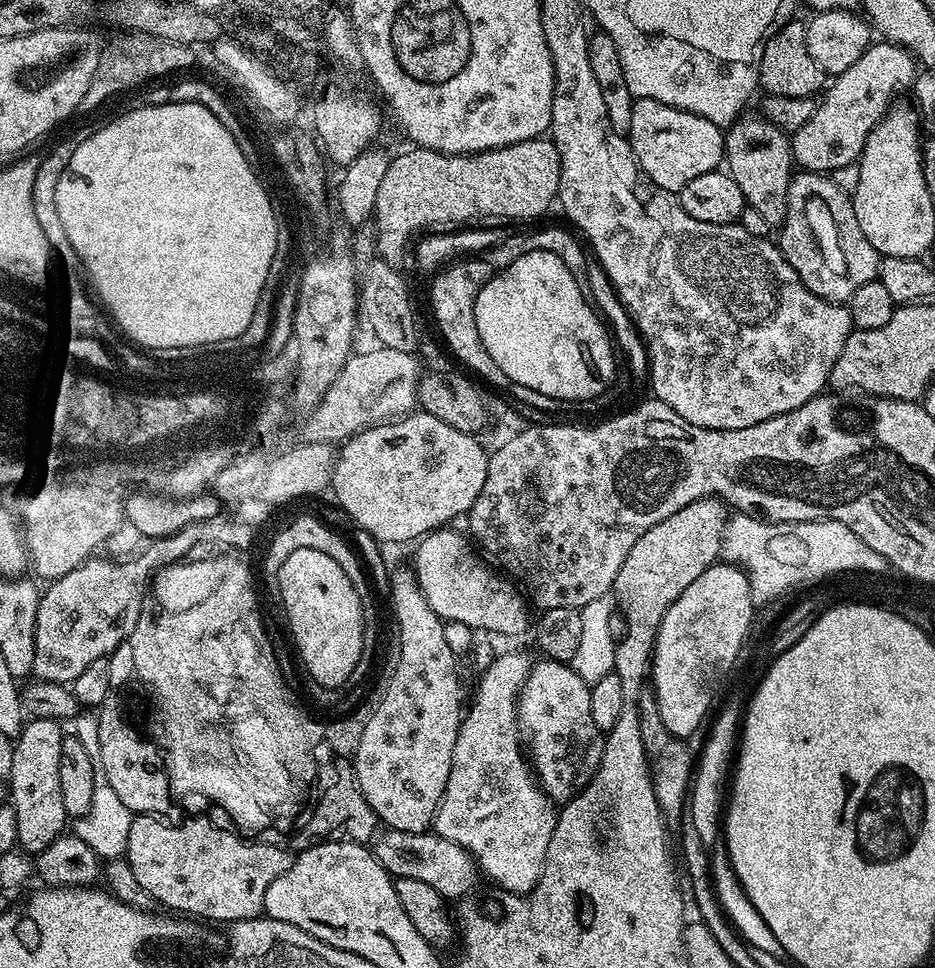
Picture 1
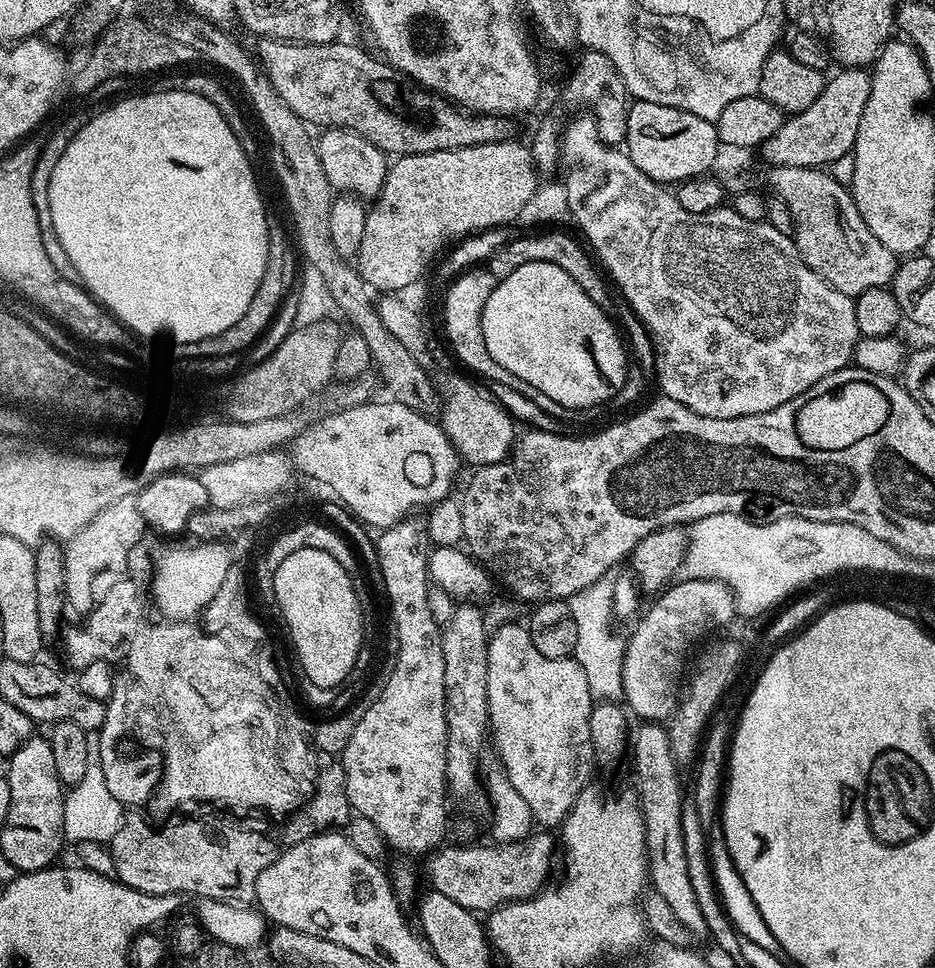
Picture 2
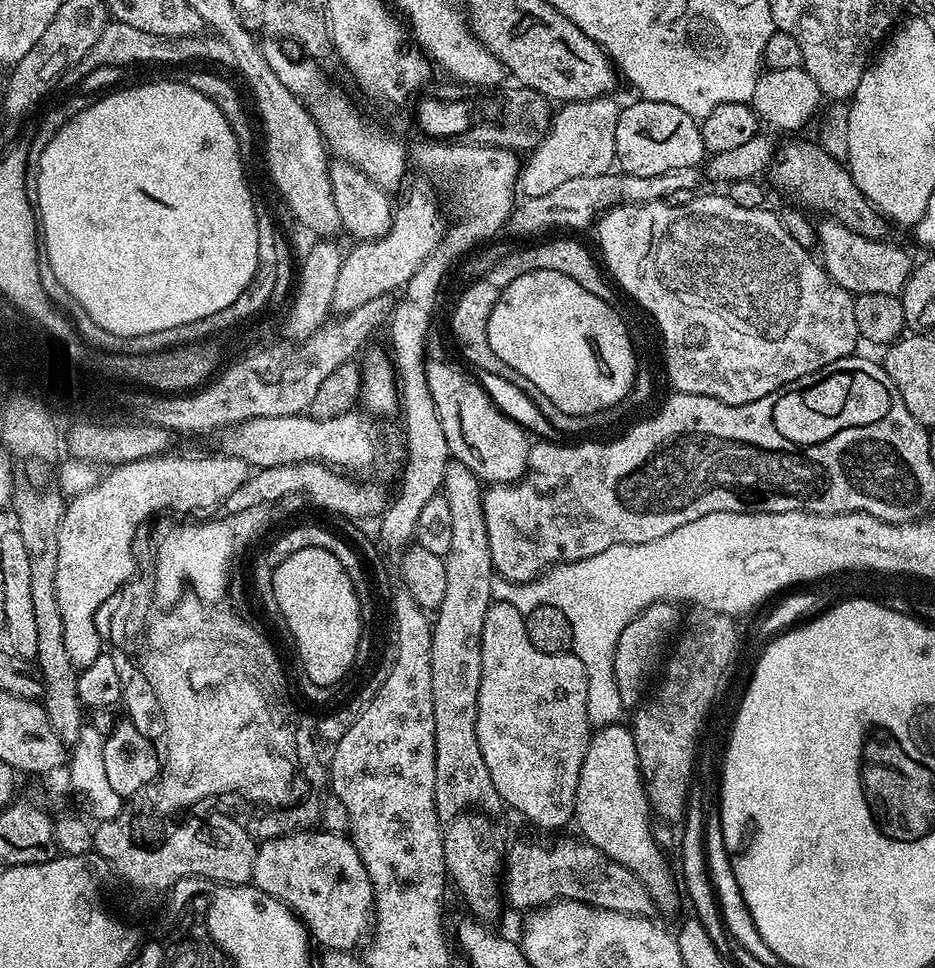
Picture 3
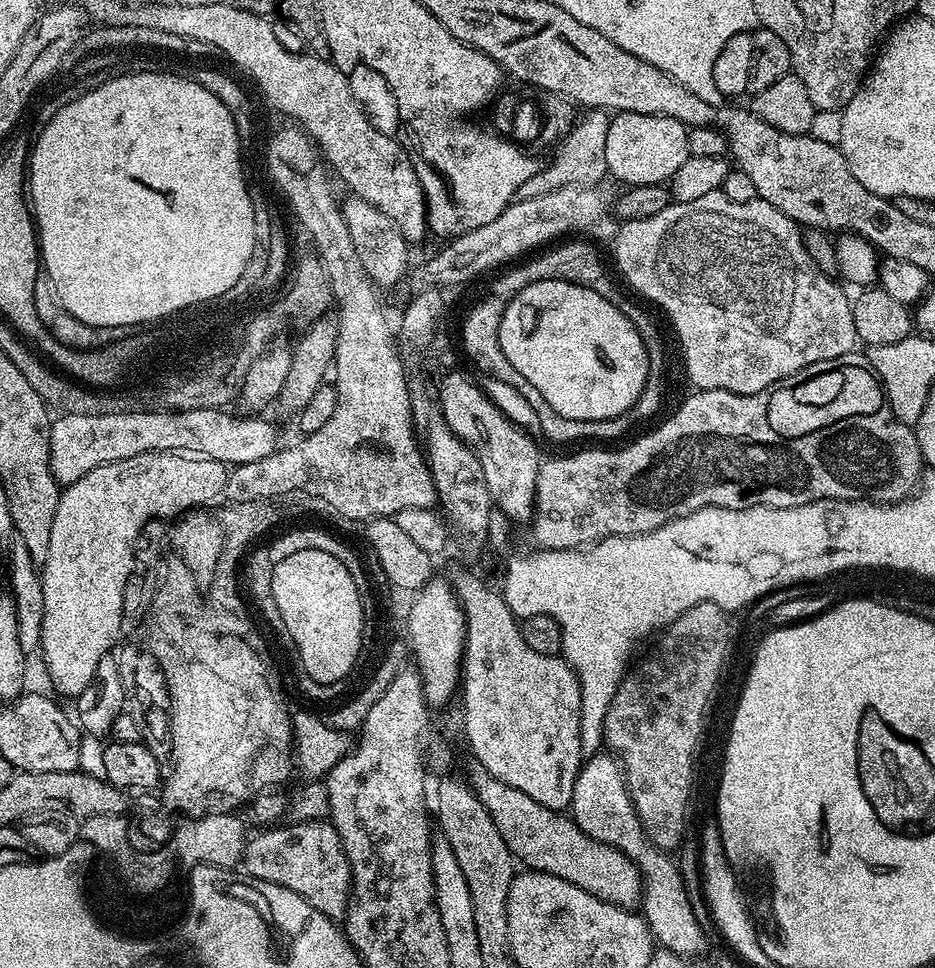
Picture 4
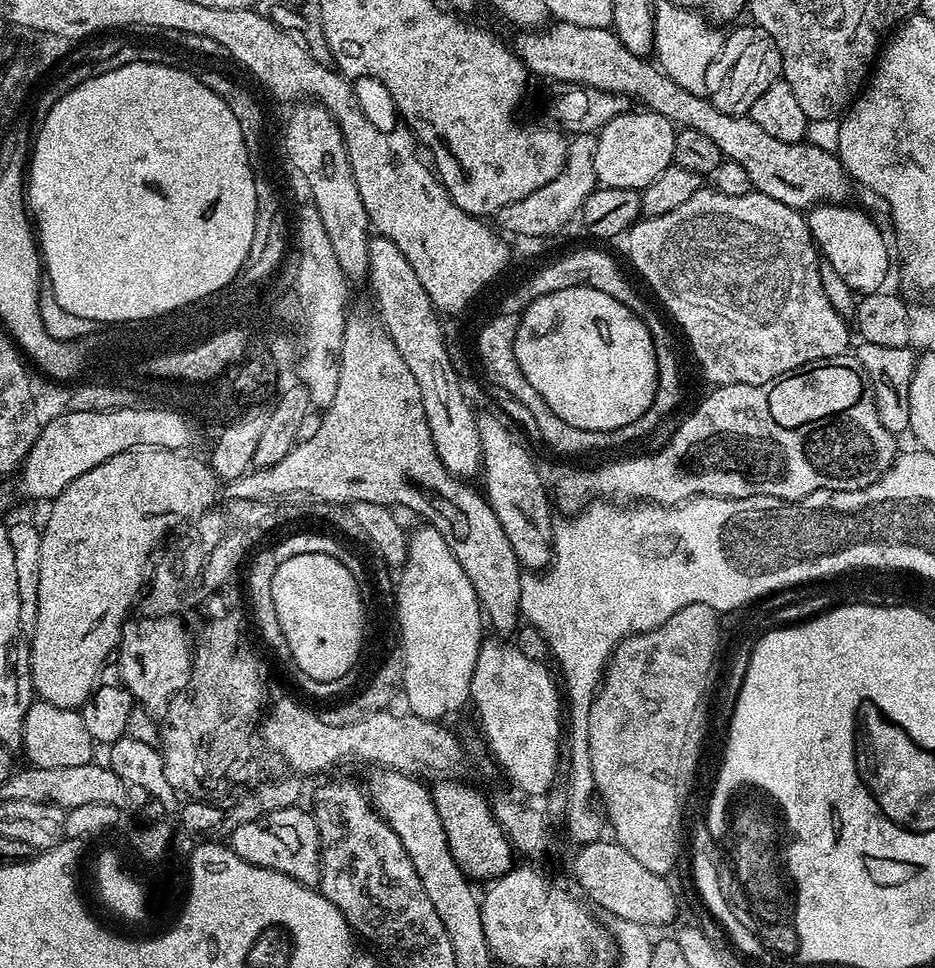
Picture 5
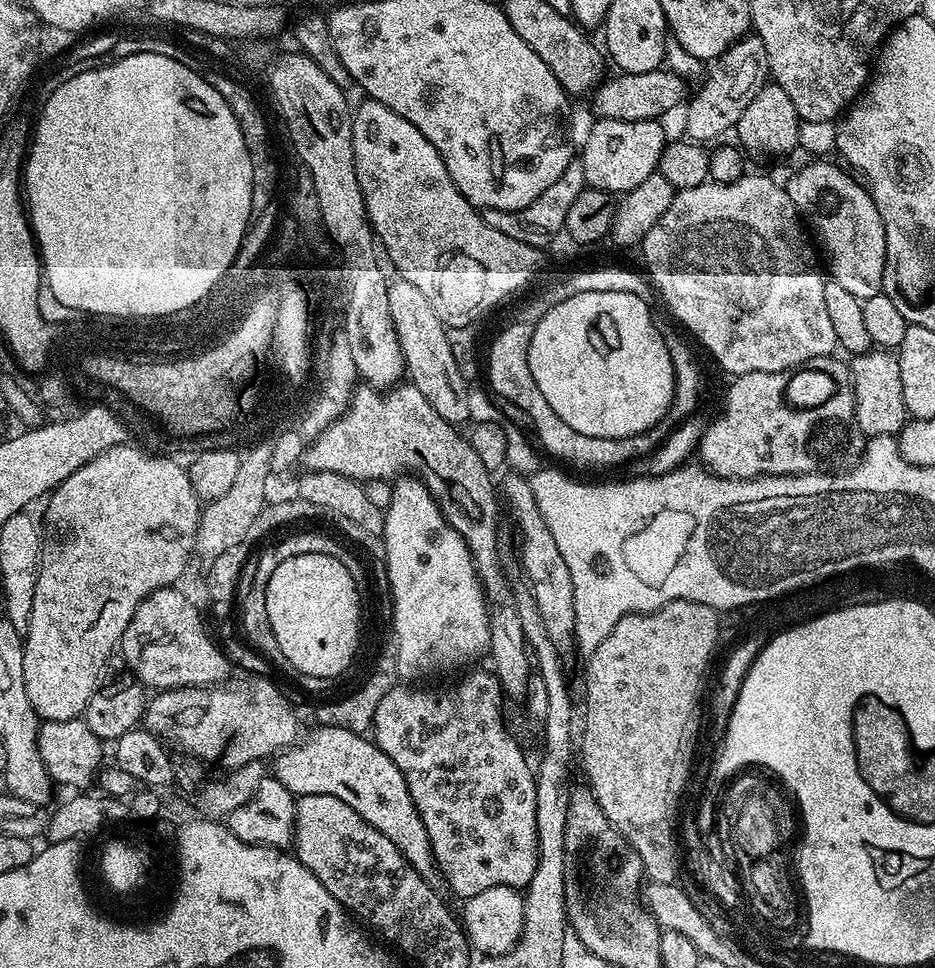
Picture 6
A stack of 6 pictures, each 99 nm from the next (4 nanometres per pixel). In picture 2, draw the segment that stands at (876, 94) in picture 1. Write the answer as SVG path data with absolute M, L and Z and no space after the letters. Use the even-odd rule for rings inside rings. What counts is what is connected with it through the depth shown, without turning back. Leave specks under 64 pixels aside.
M840 68L837 73L837 76L827 77L822 94L814 98L811 106L789 115L778 134L774 134L762 145L762 153L769 160L769 165L823 169L851 153L858 138L858 122L862 122L862 110L866 110L866 98L870 98L872 78L863 68Z

